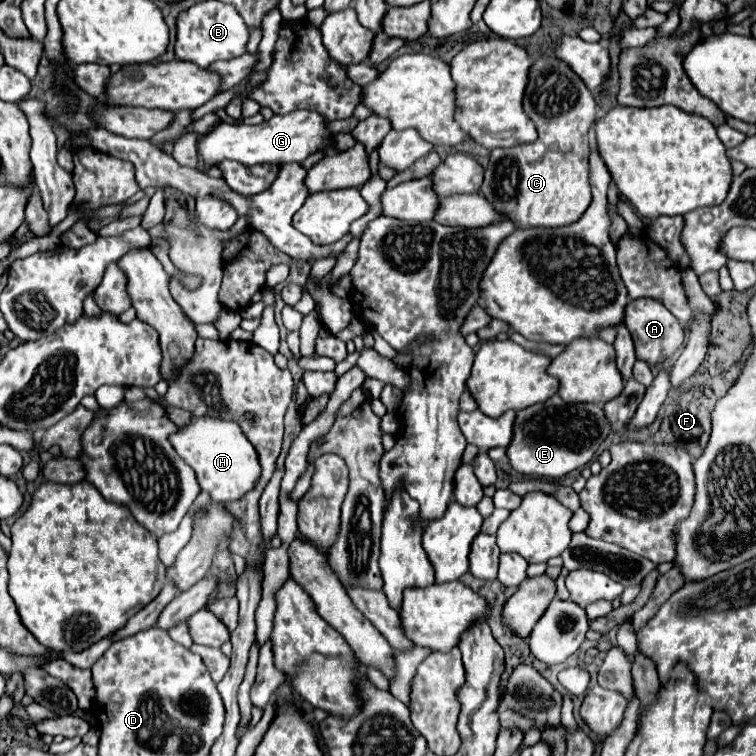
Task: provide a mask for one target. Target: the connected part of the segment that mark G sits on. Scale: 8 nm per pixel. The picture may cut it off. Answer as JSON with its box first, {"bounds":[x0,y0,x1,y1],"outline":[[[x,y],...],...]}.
{"bounds":[198,111,336,171],"outline":[[[292,111],[290,115],[274,115],[270,121],[264,121],[260,125],[228,125],[220,123],[214,131],[210,131],[198,145],[198,159],[200,159],[200,171],[206,171],[208,167],[220,163],[222,159],[234,159],[242,165],[256,165],[256,163],[302,163],[312,153],[326,153],[334,151],[336,141],[328,129],[326,119],[318,115],[316,111]]]}

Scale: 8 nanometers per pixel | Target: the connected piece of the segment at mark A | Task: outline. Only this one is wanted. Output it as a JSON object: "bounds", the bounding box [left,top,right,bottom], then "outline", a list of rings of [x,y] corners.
{"bounds":[624,299,684,363],"outline":[[[636,299],[630,301],[624,313],[624,325],[628,327],[632,341],[636,345],[636,357],[646,363],[660,363],[666,357],[674,355],[684,343],[684,329],[680,321],[656,299]]]}

